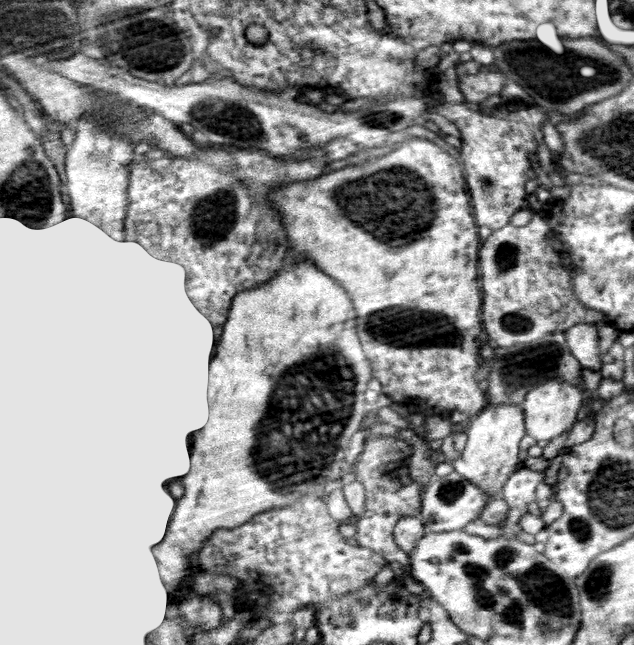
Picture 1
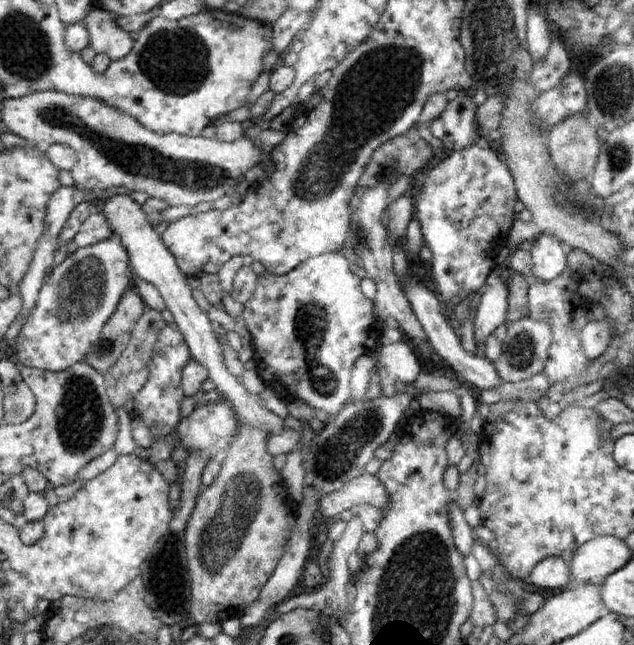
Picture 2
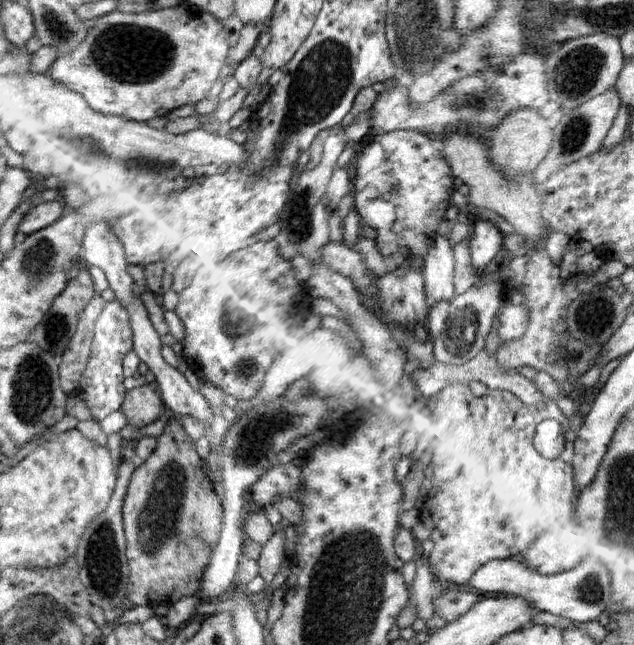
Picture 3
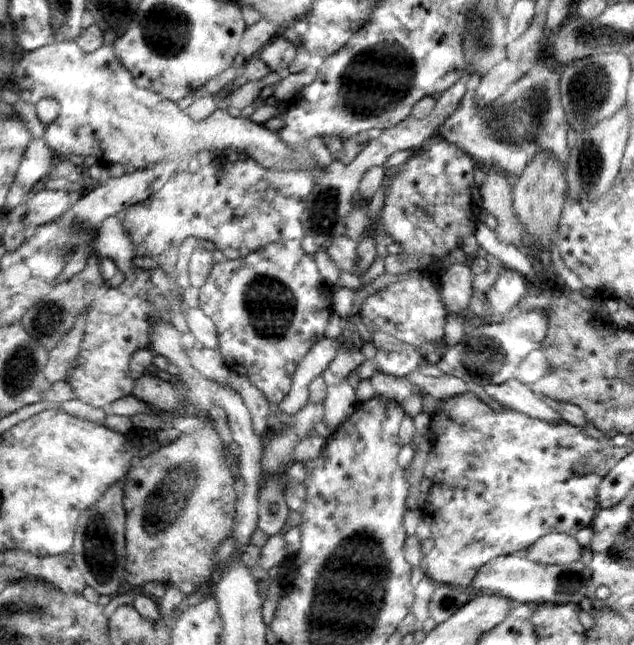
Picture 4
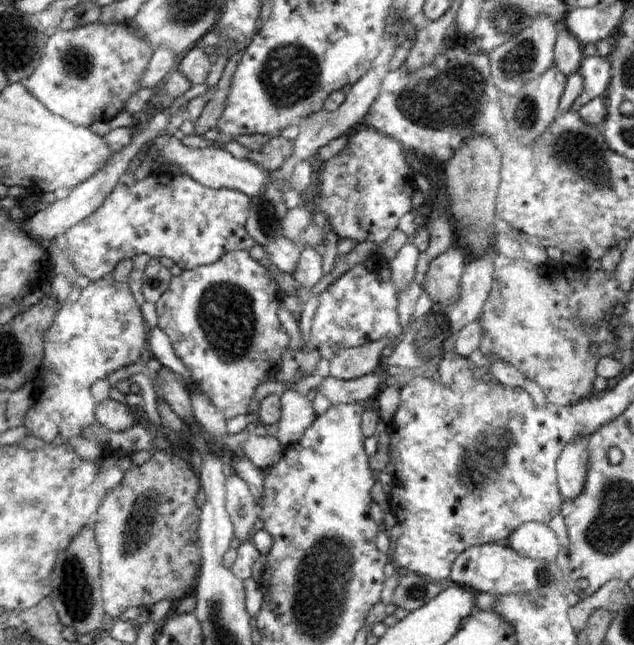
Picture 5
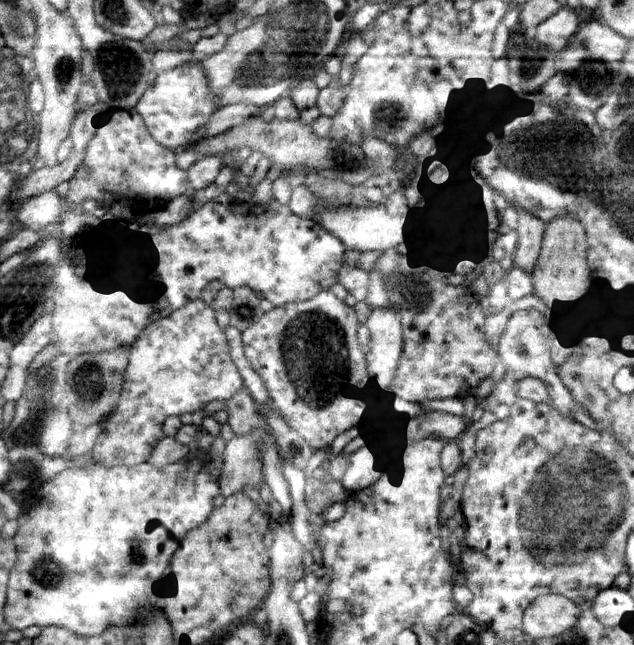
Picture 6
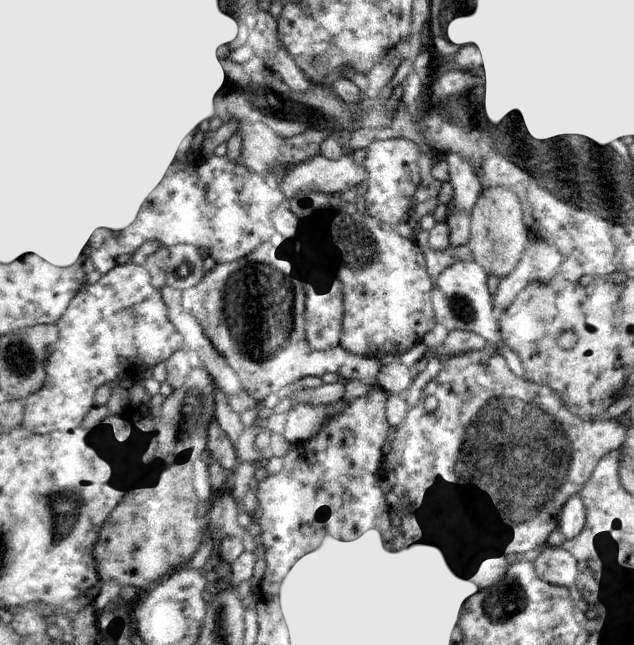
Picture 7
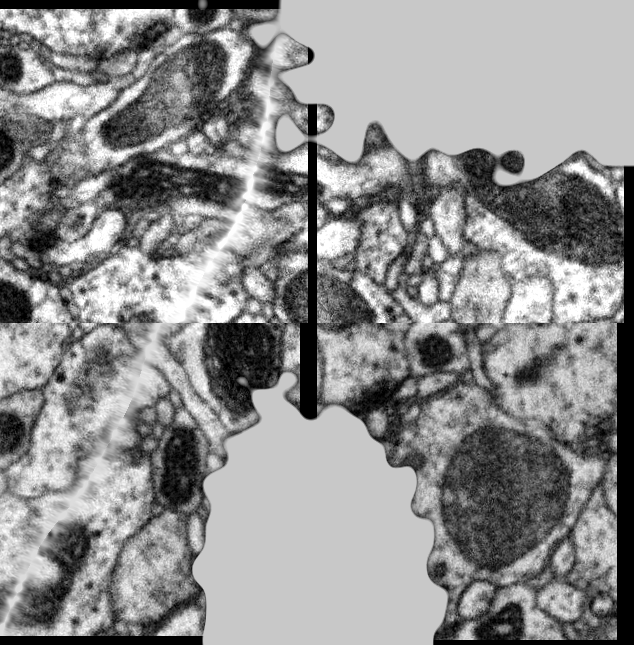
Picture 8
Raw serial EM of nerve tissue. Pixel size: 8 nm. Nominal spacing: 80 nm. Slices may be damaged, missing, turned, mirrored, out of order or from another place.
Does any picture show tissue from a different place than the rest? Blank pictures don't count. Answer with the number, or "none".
1

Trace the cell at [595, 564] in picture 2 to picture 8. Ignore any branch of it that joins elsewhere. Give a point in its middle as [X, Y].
[563, 601]

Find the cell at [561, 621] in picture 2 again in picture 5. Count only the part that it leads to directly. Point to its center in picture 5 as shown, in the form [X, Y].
[425, 630]

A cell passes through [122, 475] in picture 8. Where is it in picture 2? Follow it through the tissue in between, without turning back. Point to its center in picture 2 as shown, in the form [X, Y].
[91, 546]

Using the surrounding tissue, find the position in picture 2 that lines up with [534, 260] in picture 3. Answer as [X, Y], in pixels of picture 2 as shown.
[600, 276]

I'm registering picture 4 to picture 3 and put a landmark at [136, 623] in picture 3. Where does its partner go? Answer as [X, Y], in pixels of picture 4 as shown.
[133, 605]

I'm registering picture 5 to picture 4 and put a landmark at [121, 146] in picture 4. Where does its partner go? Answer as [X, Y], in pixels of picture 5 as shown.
[49, 175]

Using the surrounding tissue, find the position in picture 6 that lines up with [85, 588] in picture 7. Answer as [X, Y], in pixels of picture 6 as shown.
[159, 619]

